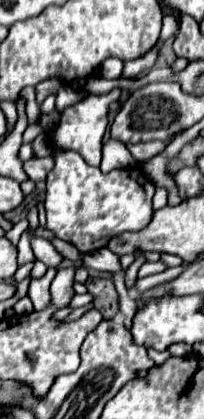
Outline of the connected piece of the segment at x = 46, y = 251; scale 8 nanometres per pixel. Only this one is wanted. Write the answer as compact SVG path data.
M41 237L31 238L31 248L35 258L45 263L48 267L57 267L63 261L63 257L54 246Z

